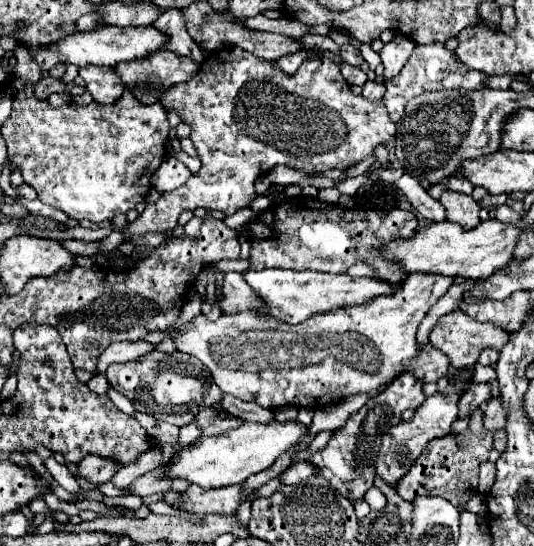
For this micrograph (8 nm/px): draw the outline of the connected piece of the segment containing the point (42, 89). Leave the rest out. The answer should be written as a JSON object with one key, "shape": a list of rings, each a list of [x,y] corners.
{"shape":[[[46,77],[46,79],[42,79],[42,81],[38,81],[36,83],[36,97],[38,99],[48,99],[52,93],[56,93],[56,91],[62,91],[62,93],[66,93],[66,85],[64,83],[60,83],[60,79],[52,79],[52,77]]]}

